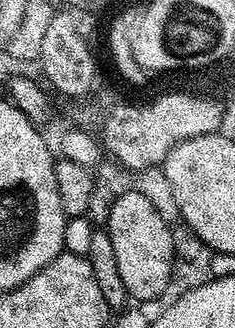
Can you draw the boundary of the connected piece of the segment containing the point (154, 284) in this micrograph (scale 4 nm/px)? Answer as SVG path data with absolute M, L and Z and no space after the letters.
M135 188L119 193L111 206L104 229L110 233L112 249L116 252L120 280L124 280L126 293L135 303L153 303L169 284L175 259L174 230L169 224L167 216L158 212L148 196Z

